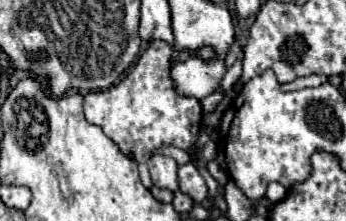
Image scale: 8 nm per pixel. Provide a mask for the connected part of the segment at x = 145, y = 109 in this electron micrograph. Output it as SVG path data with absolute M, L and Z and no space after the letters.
M149 41L149 47L141 53L133 71L119 83L103 91L91 91L85 95L85 117L91 123L97 123L107 137L111 137L125 155L135 159L139 177L145 187L153 186L147 159L153 155L153 149L161 145L175 145L189 151L201 131L203 109L197 99L179 97L173 91L169 79L171 63L171 45L165 41Z

